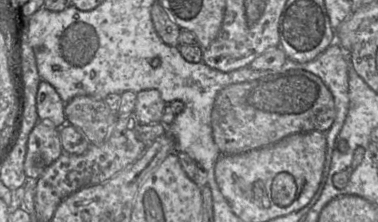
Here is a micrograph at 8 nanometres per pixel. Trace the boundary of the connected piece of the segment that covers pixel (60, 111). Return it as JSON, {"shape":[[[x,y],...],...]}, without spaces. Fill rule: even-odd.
{"shape":[[[43,80],[37,93],[37,114],[40,122],[48,123],[57,129],[67,123],[65,103],[54,87]]]}

